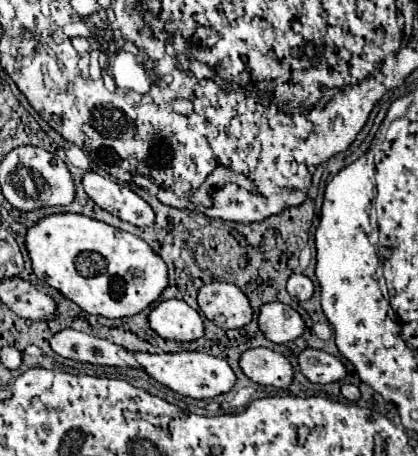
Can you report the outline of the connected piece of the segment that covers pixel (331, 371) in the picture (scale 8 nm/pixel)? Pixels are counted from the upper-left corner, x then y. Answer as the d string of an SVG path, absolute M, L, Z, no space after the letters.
M304 349L298 357L298 363L300 363L302 375L312 383L326 385L326 383L334 383L346 377L344 363L326 351Z

